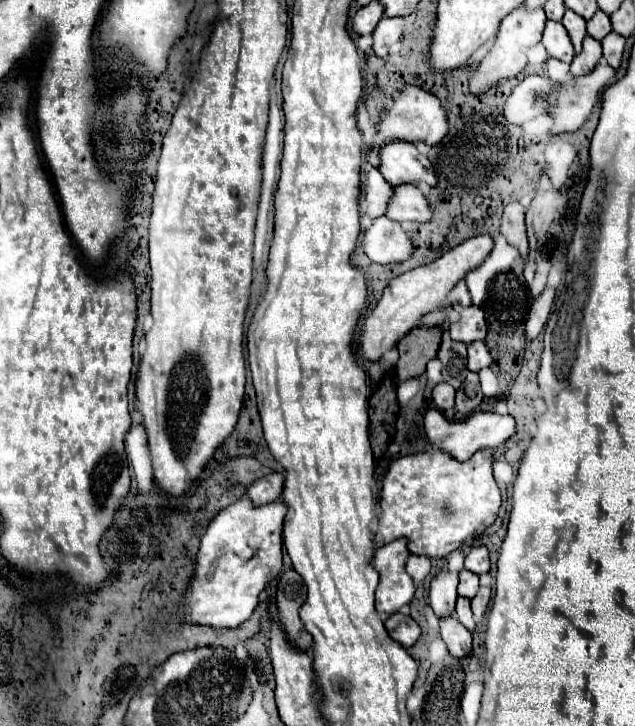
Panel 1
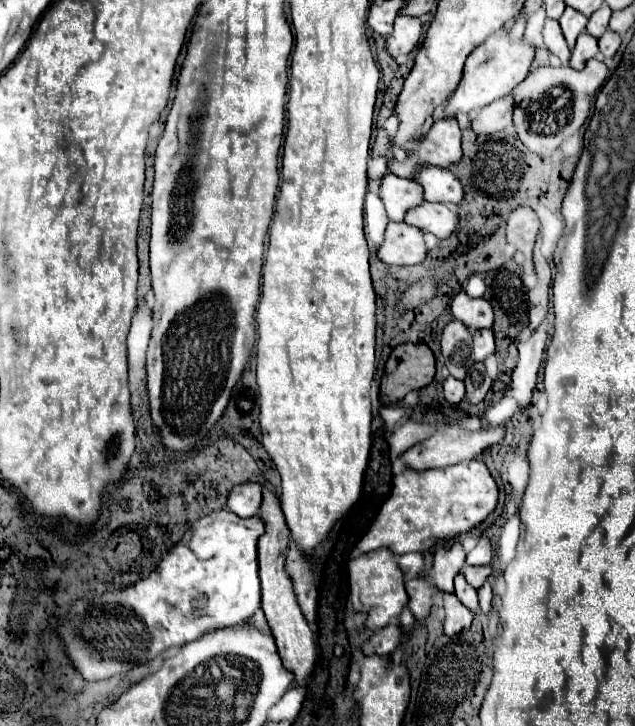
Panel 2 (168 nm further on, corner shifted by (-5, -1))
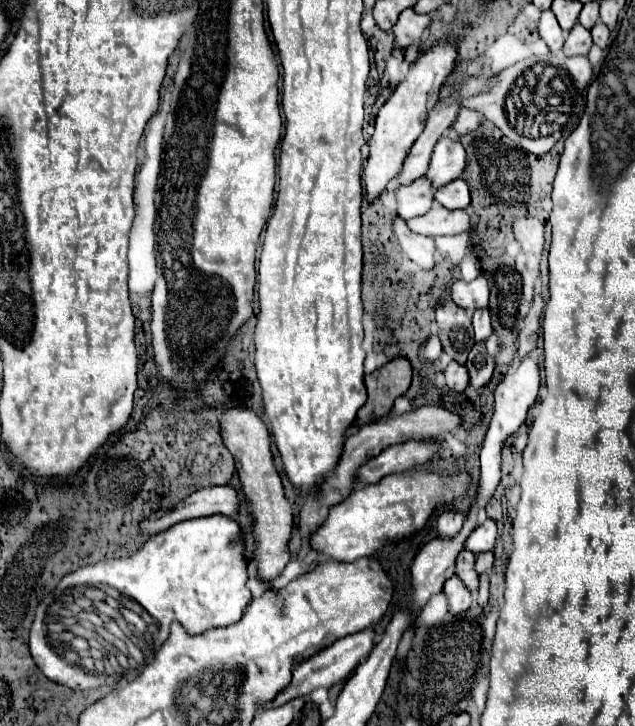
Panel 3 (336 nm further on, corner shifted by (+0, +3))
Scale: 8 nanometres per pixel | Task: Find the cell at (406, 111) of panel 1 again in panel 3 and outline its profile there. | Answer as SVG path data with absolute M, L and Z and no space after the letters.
M442 135L434 147L430 167L424 177L432 179L434 189L438 189L462 173L464 159L466 159L466 151L460 139L450 139L448 135Z

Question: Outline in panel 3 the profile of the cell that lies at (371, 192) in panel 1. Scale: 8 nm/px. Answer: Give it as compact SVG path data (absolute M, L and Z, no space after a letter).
M416 179L410 185L396 187L396 201L398 201L398 215L402 219L412 219L418 215L428 213L428 209L434 203L434 189L428 179Z

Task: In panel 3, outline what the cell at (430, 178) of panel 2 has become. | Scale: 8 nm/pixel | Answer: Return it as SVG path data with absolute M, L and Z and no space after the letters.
M454 179L446 183L446 187L436 189L434 199L442 203L446 209L466 209L470 205L470 193L464 179Z

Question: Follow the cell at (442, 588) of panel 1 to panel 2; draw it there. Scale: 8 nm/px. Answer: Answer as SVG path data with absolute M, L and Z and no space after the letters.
M459 541L445 543L441 549L435 553L435 565L431 571L433 583L443 591L453 591L453 579L455 575L463 569L465 565L465 551Z

